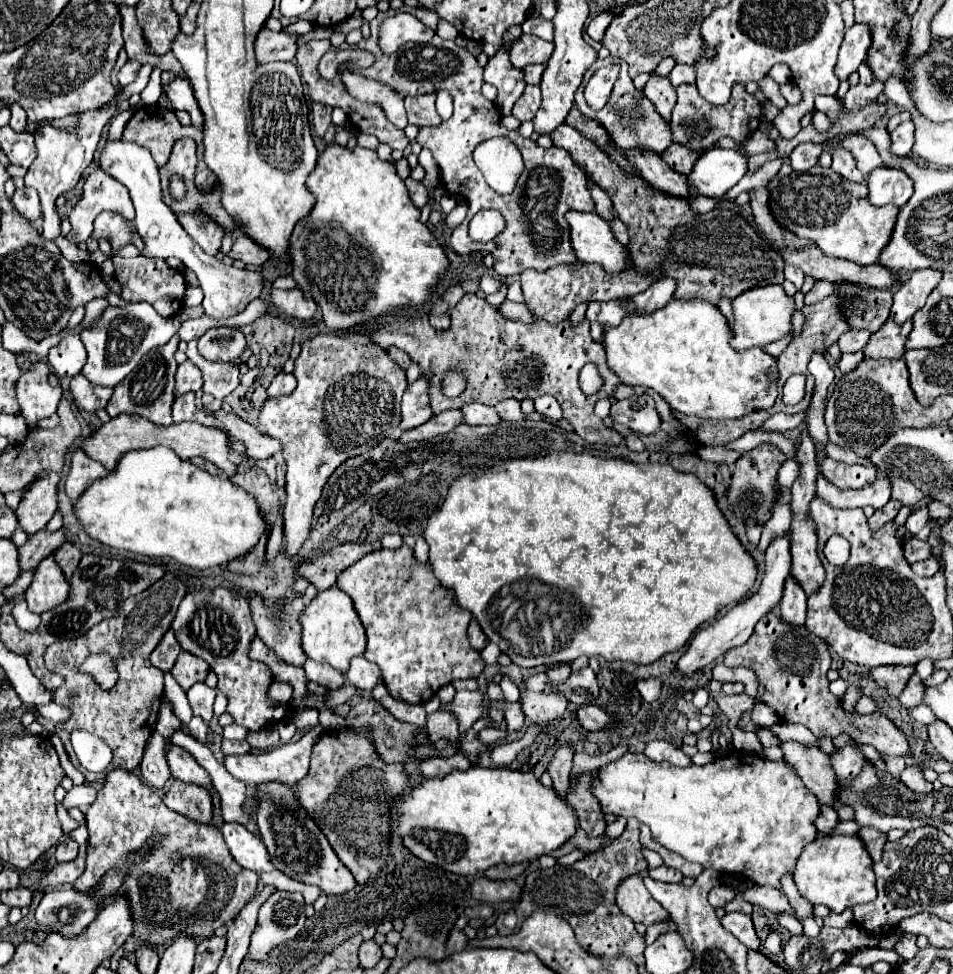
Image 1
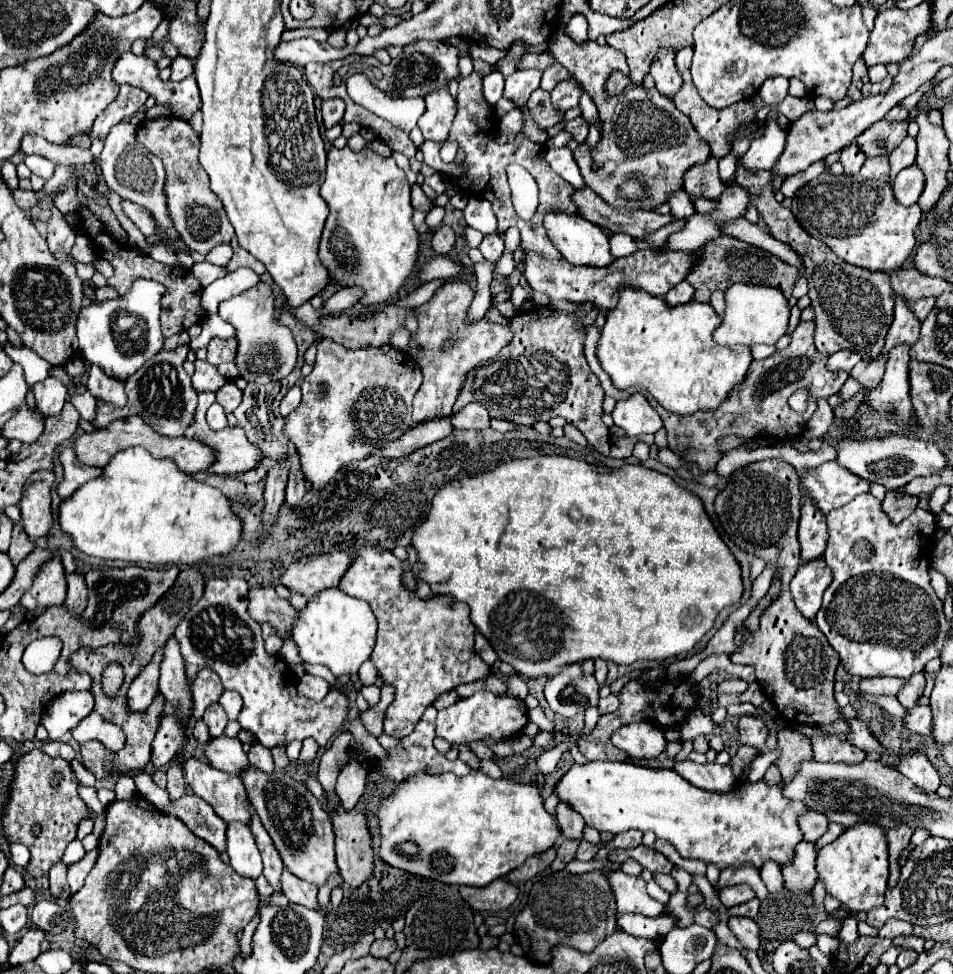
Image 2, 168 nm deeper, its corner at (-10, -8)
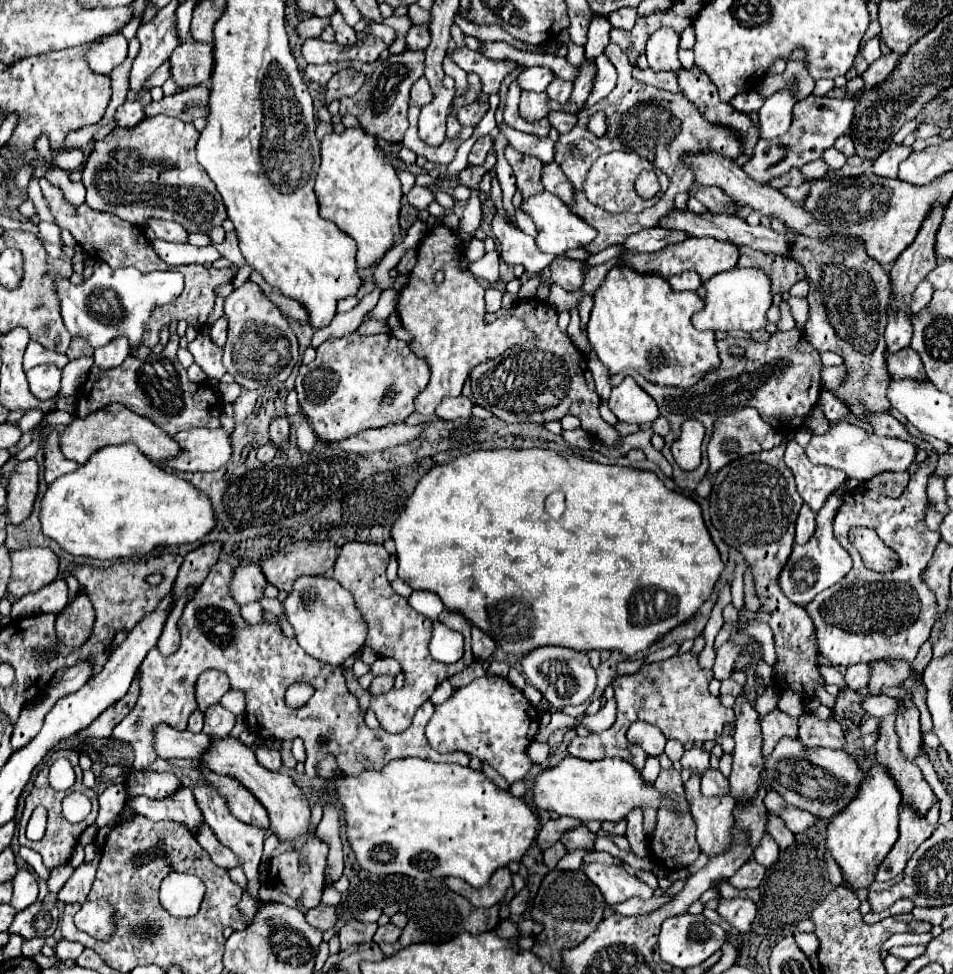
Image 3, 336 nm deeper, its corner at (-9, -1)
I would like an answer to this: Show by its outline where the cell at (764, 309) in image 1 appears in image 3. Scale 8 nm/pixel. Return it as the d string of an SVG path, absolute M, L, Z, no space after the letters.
M735 267L731 271L723 271L717 273L715 277L707 279L703 283L703 287L707 289L705 295L705 307L701 311L697 311L691 317L691 323L695 329L699 331L731 331L731 329L739 329L739 331L755 331L755 329L765 329L767 325L767 309L771 307L771 285L769 285L769 277L759 271L759 269L741 269Z

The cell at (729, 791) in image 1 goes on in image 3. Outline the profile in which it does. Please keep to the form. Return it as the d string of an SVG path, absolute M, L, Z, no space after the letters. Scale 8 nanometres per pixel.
M565 757L559 765L551 767L551 769L545 769L541 771L533 785L531 785L531 791L533 791L533 803L537 809L541 811L555 811L557 815L567 815L567 817L575 817L575 819L581 819L583 823L589 823L593 819L597 821L619 821L623 817L627 817L627 813L633 809L633 807L671 807L671 799L669 797L663 797L659 793L655 793L655 787L653 785L645 785L643 779L641 779L641 773L635 771L635 767L623 759L601 759L601 761L583 761L583 759L577 759L577 757Z

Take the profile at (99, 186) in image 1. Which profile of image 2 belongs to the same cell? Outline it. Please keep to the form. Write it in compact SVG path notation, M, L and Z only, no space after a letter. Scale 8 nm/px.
M122 200L122 210L138 226L140 232L144 232L146 236L152 234L152 214L148 210L142 210L140 206L136 206L128 200Z

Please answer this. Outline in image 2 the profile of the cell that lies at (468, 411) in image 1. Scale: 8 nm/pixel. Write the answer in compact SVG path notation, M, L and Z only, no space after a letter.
M468 404L464 406L458 414L452 414L452 424L454 428L462 428L462 430L472 430L476 426L476 430L484 430L490 428L490 414L482 404Z

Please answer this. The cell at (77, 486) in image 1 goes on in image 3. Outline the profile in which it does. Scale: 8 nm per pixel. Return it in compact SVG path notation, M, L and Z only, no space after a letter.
M51 431L45 439L45 481L51 483L57 477L75 471L79 465L75 461L67 461L59 449L59 433Z

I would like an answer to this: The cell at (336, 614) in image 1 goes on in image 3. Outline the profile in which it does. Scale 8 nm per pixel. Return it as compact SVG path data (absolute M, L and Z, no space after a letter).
M305 575L299 577L283 601L283 609L287 621L295 629L295 639L303 647L303 651L321 663L343 665L367 637L367 623L363 621L359 609L355 609L355 601L351 593L347 593L337 581L321 575Z

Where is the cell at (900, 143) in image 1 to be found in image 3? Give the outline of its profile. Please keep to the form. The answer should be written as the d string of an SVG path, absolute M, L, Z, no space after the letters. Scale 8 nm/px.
M893 143L879 159L875 159L875 165L873 165L873 173L875 175L881 175L881 177L889 177L889 179L895 179L897 177L897 167L903 159L907 159L911 153L911 147L903 147L903 145L897 145Z

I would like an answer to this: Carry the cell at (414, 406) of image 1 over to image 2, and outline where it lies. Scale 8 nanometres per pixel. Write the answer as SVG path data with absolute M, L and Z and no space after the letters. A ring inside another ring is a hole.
M446 282L436 290L432 300L428 300L418 308L418 332L412 334L410 354L418 358L418 366L422 368L424 382L414 396L414 408L412 408L414 424L452 416L452 406L466 378L466 372L494 358L500 352L500 348L508 344L508 340L512 338L508 326L492 324L486 318L478 320L472 326L464 324L466 310L472 302L472 296L474 296L474 288L468 282ZM446 340L456 340L456 344L448 350L442 350ZM416 346L422 346L422 350L418 350Z

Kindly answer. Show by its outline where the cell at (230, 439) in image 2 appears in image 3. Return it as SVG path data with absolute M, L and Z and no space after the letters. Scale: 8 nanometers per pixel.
M191 429L173 435L179 445L179 457L163 461L173 471L215 471L231 457L231 441L225 429Z

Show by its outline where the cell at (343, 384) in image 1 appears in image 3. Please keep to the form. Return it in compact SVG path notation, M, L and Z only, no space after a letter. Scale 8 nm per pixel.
M357 333L343 339L329 339L317 349L317 359L299 367L295 391L301 411L311 417L319 439L335 443L363 429L379 429L387 423L403 423L413 411L415 397L429 383L429 365L417 357L403 341L391 333L359 337Z

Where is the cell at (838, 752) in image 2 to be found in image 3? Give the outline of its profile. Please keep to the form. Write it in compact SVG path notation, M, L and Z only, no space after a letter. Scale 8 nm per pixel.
M801 713L799 717L799 741L807 747L843 747L843 731L835 719L817 719L813 713Z

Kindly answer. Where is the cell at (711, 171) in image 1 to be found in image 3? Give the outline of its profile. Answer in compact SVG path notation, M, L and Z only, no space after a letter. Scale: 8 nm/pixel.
M791 87L781 89L773 93L771 97L765 99L763 107L759 109L759 119L761 119L761 137L779 137L787 133L791 119L793 119L793 105L797 103L795 93Z

